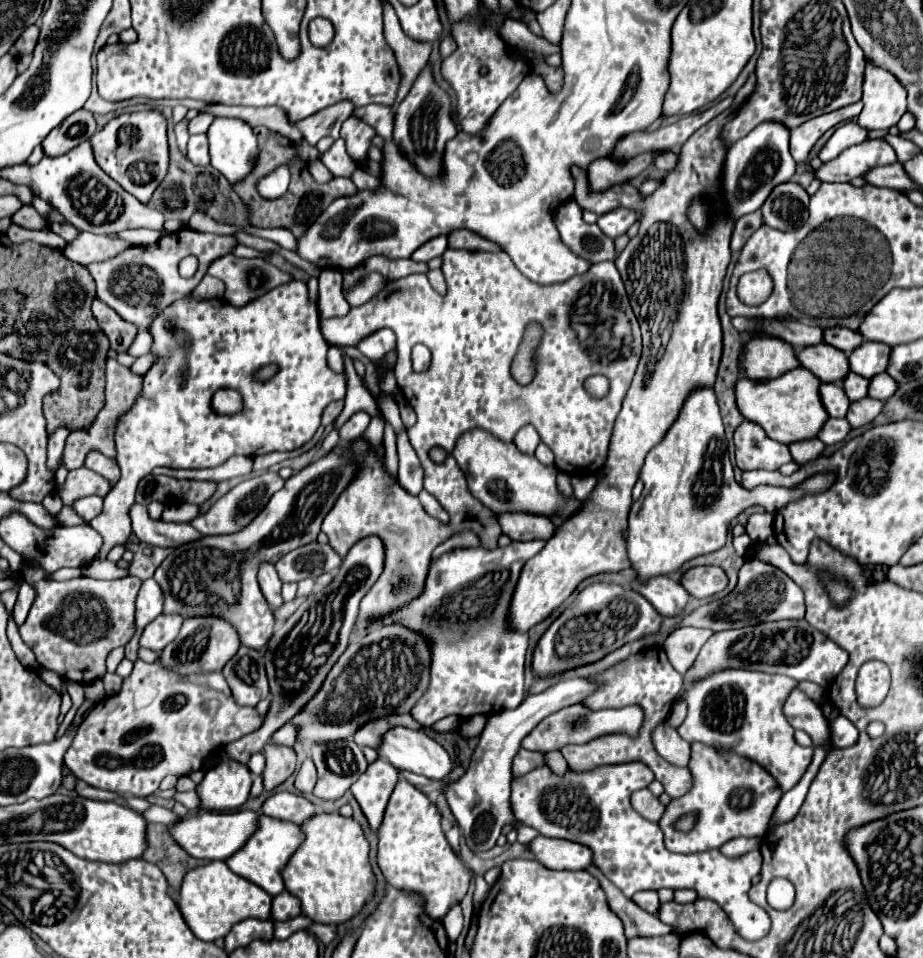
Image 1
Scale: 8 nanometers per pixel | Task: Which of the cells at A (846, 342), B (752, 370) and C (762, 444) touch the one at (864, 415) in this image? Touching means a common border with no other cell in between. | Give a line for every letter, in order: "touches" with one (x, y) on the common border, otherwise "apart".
A: apart
B: apart
C: apart

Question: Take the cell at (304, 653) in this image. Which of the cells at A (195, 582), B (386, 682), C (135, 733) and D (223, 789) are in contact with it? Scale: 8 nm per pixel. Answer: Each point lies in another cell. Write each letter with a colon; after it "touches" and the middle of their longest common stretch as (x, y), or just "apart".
A: touches (272, 635)
B: touches (320, 686)
C: touches (241, 737)
D: touches (231, 761)

